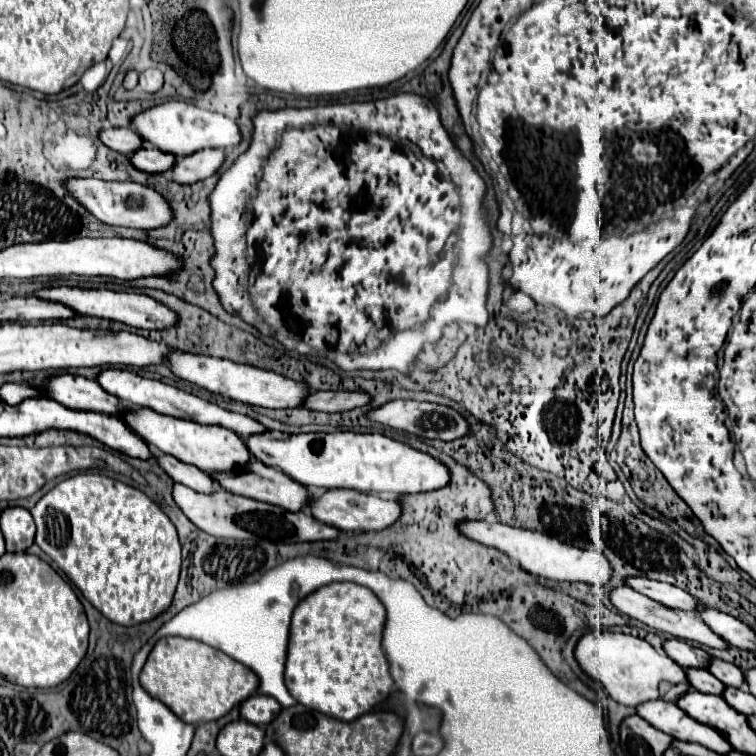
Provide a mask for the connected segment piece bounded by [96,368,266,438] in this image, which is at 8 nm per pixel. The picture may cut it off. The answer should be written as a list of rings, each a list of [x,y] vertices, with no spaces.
[[[108,368],[108,370],[102,370],[98,376],[96,376],[96,382],[112,396],[116,396],[122,404],[126,406],[134,406],[134,408],[152,408],[154,412],[160,412],[160,414],[168,414],[168,416],[174,416],[174,418],[184,418],[184,420],[192,420],[192,422],[198,422],[198,424],[218,424],[218,426],[224,426],[228,430],[234,430],[238,436],[242,438],[248,438],[250,434],[260,434],[264,432],[266,428],[260,426],[258,422],[254,422],[252,418],[244,416],[244,414],[236,414],[236,412],[228,412],[224,408],[220,408],[218,404],[212,404],[212,402],[206,402],[194,394],[188,394],[184,390],[178,390],[174,386],[168,386],[160,380],[150,380],[150,378],[142,378],[138,376],[136,372],[132,370],[118,370],[118,368]]]

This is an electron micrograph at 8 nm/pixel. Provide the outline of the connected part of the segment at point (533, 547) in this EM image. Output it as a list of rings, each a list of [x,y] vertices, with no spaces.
[[[460,520],[458,530],[468,536],[470,540],[476,540],[484,546],[498,548],[500,552],[508,554],[512,560],[518,560],[520,566],[528,572],[534,572],[538,576],[558,580],[558,582],[588,582],[594,586],[604,586],[610,580],[610,564],[606,556],[598,550],[580,550],[572,548],[560,540],[552,540],[550,536],[544,536],[540,532],[524,530],[524,528],[512,528],[494,520]]]

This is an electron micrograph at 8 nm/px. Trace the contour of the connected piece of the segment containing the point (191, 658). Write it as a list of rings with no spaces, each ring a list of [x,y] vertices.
[[[160,638],[152,648],[142,672],[140,686],[166,704],[180,720],[200,724],[218,720],[258,688],[258,676],[224,652],[190,638]]]

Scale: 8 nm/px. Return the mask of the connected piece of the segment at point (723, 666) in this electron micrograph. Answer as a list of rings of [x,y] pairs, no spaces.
[[[712,658],[710,666],[708,666],[708,672],[712,676],[716,676],[722,684],[726,686],[742,686],[744,684],[744,676],[742,676],[742,670],[736,668],[734,664],[730,662],[724,662],[724,660],[718,660],[718,658]]]

